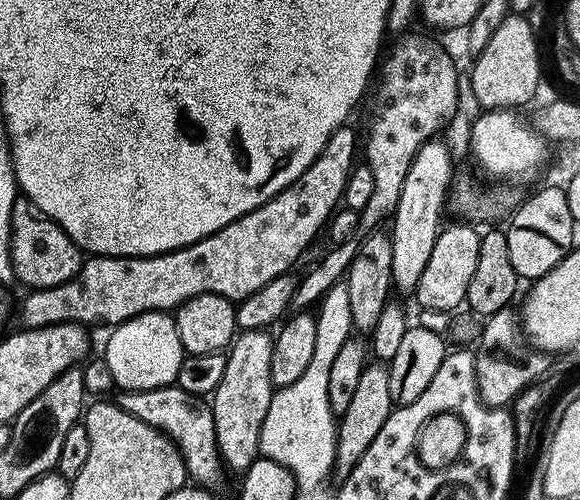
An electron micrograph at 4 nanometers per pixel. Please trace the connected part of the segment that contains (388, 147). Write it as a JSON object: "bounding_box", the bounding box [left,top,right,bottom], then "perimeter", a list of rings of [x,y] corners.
{"bounding_box":[358,35,459,235],"perimeter":[[[423,35],[407,37],[409,36],[400,38],[401,41],[392,49],[389,57],[387,55],[384,58],[379,73],[379,93],[383,105],[377,111],[378,118],[372,123],[367,145],[365,147],[364,144],[363,147],[365,163],[371,167],[374,176],[374,192],[370,202],[358,214],[358,232],[363,235],[374,232],[384,218],[386,220],[392,216],[397,209],[399,195],[402,194],[403,180],[407,177],[415,155],[426,141],[440,134],[438,132],[454,117],[459,103],[459,71],[452,55],[447,51],[449,49],[441,41],[440,44]]]}

